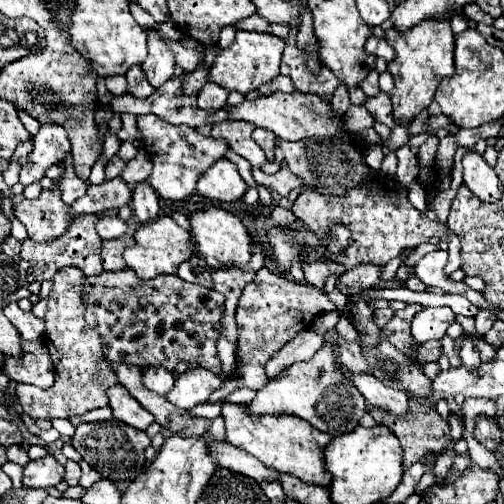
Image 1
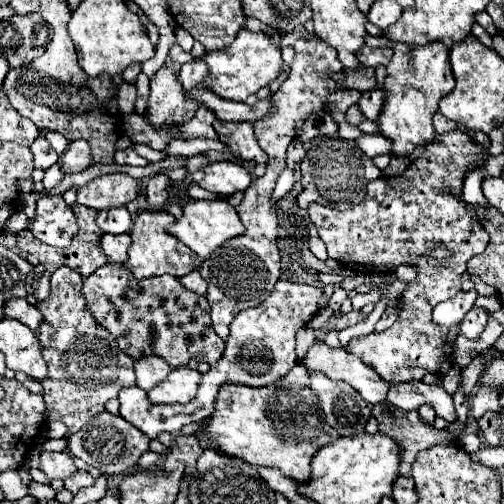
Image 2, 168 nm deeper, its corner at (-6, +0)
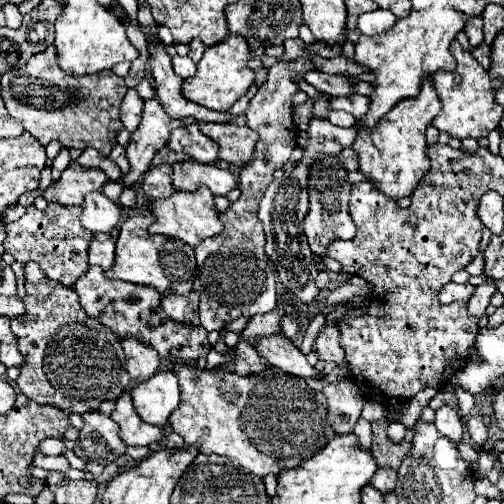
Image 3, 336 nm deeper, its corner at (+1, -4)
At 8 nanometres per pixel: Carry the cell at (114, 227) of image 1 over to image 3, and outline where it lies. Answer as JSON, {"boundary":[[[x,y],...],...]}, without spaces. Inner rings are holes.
{"boundary":[[[90,193],[84,199],[80,221],[92,233],[108,233],[120,221],[120,207],[102,193]]]}

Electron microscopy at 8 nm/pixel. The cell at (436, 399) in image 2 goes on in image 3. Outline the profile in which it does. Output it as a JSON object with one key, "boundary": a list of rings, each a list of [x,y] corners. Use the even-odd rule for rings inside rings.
{"boundary":[[[440,407],[436,411],[436,421],[434,425],[444,431],[444,435],[448,439],[452,439],[454,443],[458,443],[462,439],[462,433],[464,433],[464,427],[462,427],[462,419],[456,415],[454,409],[450,407]]]}

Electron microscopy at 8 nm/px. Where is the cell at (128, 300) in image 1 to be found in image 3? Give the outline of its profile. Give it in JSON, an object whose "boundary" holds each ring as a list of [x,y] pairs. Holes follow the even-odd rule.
{"boundary":[[[90,267],[88,273],[76,281],[74,291],[78,293],[80,305],[88,317],[112,329],[118,339],[136,337],[140,343],[152,345],[166,361],[204,359],[212,349],[208,343],[208,331],[202,325],[180,325],[180,321],[172,321],[164,309],[160,309],[160,293],[156,293],[156,289],[148,289],[148,285],[132,285],[120,279],[108,279],[104,277],[102,269]]]}

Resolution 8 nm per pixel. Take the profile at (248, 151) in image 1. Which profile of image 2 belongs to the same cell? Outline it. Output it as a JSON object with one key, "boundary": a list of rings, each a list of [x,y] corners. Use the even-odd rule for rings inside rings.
{"boundary":[[[215,119],[213,127],[219,135],[219,141],[225,143],[227,151],[233,157],[241,161],[253,161],[253,163],[267,161],[267,153],[259,147],[251,123],[225,123]]]}

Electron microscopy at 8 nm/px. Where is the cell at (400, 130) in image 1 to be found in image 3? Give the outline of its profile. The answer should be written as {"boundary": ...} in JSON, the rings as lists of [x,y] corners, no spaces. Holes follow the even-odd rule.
{"boundary":[[[352,147],[344,149],[344,151],[340,153],[340,159],[342,159],[342,165],[344,165],[348,171],[356,171],[356,169],[358,169],[358,155],[356,155],[356,151],[354,151]]]}

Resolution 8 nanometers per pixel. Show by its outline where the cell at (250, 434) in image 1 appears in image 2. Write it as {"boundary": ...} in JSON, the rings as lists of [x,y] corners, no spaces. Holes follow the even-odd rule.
{"boundary":[[[297,365],[295,383],[283,379],[267,387],[223,383],[215,397],[215,411],[197,433],[197,439],[203,449],[211,447],[251,465],[275,467],[285,477],[305,483],[311,475],[313,455],[323,445],[339,439],[339,433],[325,423],[319,397],[309,387],[309,371]]]}

